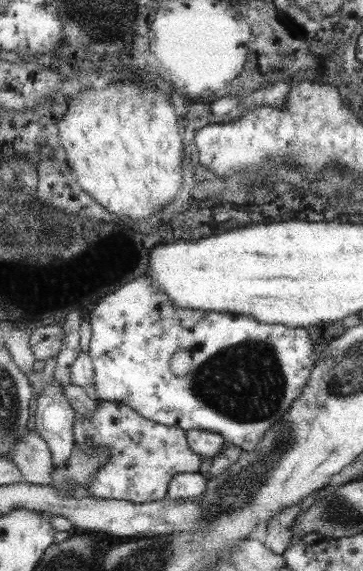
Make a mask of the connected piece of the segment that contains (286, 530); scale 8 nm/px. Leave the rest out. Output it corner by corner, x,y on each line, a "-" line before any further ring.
294,504
291,506
286,506
282,508
279,513
276,512
271,520
267,523
266,529
266,539
264,539
264,545
269,546
277,554
283,555
285,549
289,546
292,537
294,537
293,530
291,529
293,525
293,519
301,512
300,505

